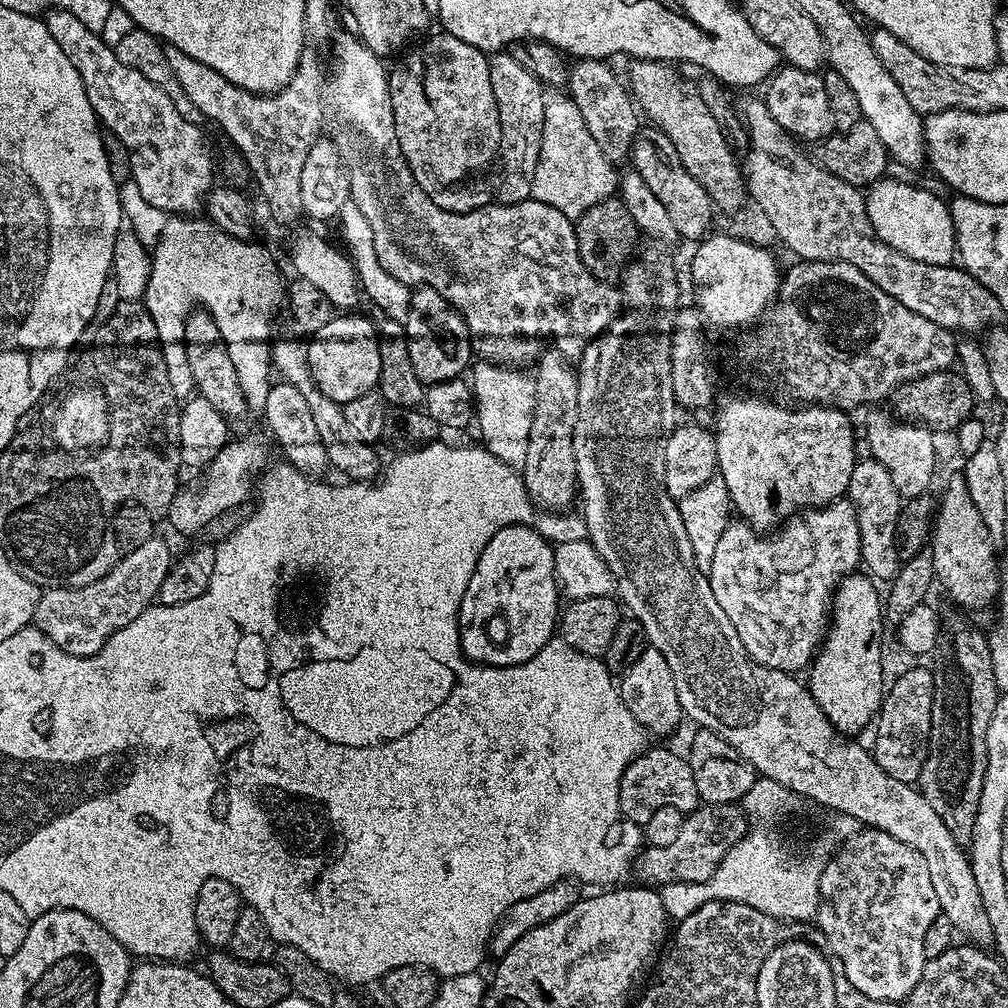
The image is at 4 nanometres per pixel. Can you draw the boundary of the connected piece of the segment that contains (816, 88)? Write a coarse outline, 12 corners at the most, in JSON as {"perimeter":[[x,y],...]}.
{"perimeter":[[781,66],[762,99],[797,141],[836,132],[819,71]]}

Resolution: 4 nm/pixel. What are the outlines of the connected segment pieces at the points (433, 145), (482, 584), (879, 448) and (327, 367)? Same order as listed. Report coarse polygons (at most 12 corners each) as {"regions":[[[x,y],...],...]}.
{"regions":[[[445,31],[391,65],[398,146],[442,210],[500,151],[488,56]],[[498,530],[466,578],[460,651],[525,664],[562,615],[553,545]],[[870,413],[871,459],[901,498],[925,495],[937,437],[915,422]],[[333,315],[306,344],[316,388],[342,406],[380,383],[377,325]]]}

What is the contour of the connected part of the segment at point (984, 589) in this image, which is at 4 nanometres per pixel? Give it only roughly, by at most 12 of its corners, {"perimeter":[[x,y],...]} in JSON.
{"perimeter":[[950,477],[930,549],[953,605],[984,608],[1000,591],[998,548]]}

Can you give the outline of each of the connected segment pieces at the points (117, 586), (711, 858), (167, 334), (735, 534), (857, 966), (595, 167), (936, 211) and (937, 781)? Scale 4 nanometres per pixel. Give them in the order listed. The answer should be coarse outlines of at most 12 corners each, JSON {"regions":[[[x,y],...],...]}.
{"regions":[[[154,534],[98,582],[41,591],[34,617],[92,656],[159,597],[174,555]],[[701,803],[667,846],[645,847],[648,886],[706,882],[748,832],[739,803]],[[200,218],[166,220],[142,303],[177,400],[194,392],[184,324],[222,334],[245,409],[263,415],[273,254]],[[851,500],[733,519],[706,575],[742,646],[800,674],[860,567]],[[862,828],[819,878],[850,984],[905,1001],[941,915],[920,851]],[[545,91],[531,199],[578,218],[617,169],[578,106]],[[916,182],[867,189],[874,234],[934,266],[957,259],[952,209]],[[940,616],[920,793],[968,842],[998,689],[992,645]]]}

